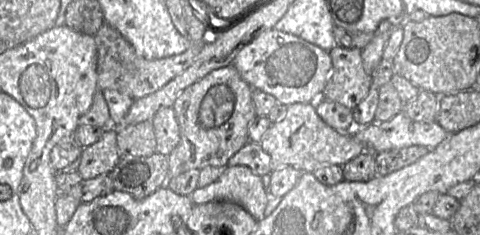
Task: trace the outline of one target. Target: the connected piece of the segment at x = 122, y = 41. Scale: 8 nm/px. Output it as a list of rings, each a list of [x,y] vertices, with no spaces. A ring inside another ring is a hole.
[[[104,23],[94,35],[97,47],[98,90],[116,90],[132,99],[148,96],[183,73],[194,62],[203,48],[203,43],[192,43],[184,53],[158,59],[147,60],[139,56],[133,46],[113,27]]]

